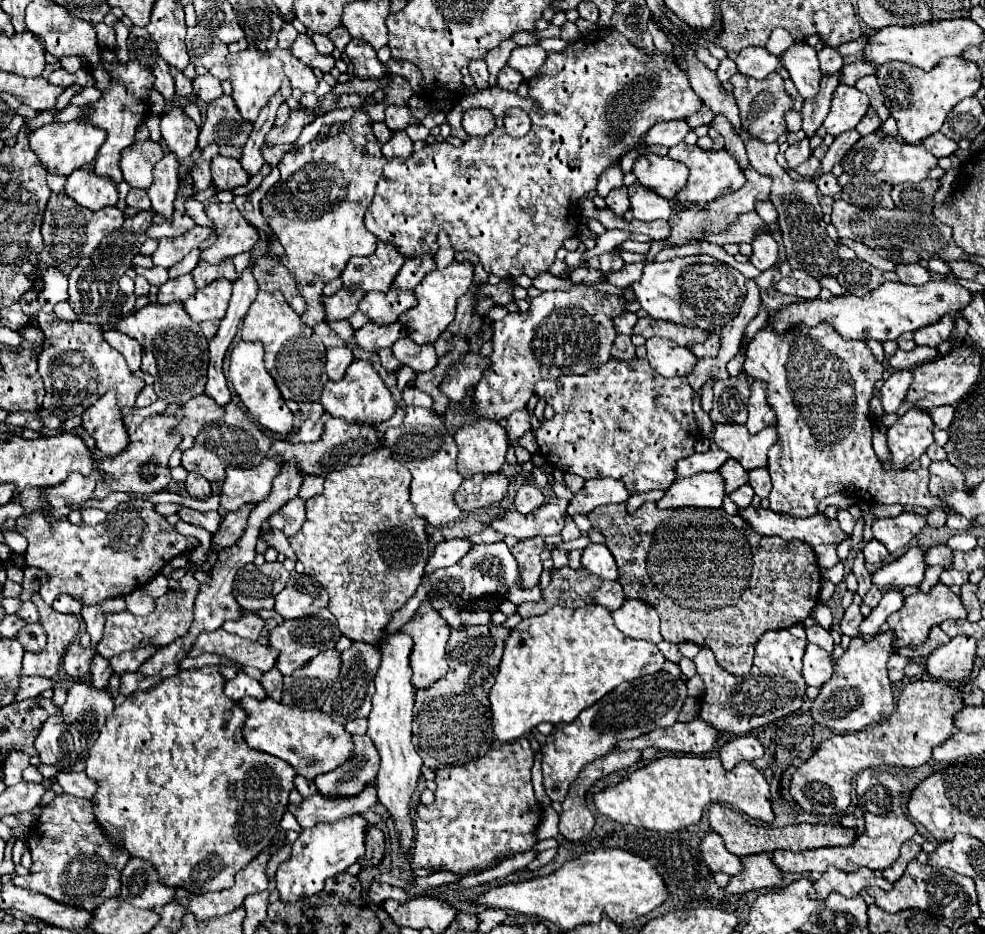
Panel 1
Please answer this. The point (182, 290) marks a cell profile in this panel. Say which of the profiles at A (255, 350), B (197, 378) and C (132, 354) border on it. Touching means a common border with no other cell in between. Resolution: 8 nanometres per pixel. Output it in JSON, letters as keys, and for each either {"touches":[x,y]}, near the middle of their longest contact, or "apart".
{"A":"apart","B":{"touches":[168,303]},"C":"apart"}

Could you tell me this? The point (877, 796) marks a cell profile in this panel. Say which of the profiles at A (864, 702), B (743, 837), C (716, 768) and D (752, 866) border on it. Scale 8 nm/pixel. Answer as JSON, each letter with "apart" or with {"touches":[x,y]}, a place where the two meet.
{"A":"apart","B":{"touches":[814,848]},"C":"apart","D":{"touches":[776,865]}}

